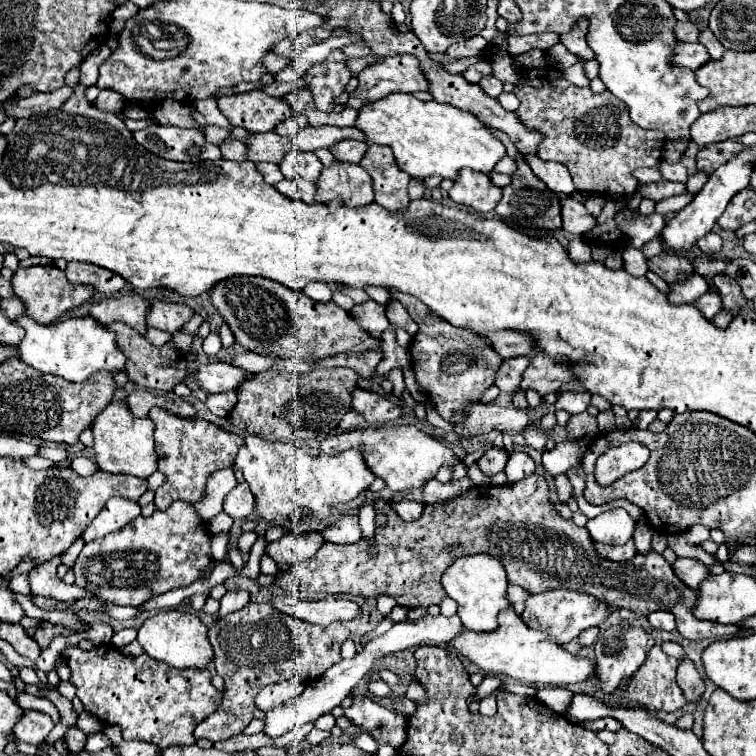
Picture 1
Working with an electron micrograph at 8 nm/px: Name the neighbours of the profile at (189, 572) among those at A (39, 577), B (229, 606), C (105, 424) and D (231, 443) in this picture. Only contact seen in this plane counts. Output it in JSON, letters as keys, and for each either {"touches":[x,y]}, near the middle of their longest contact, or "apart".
{"A":{"touches":[88,590]},"B":"apart","C":"apart","D":{"touches":[174,501]}}

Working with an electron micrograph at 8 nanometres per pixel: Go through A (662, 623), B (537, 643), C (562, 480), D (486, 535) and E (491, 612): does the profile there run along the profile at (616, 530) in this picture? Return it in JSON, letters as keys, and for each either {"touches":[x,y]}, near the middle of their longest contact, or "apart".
{"A":"apart","B":"apart","C":"apart","D":{"touches":[589,534]},"E":"apart"}

